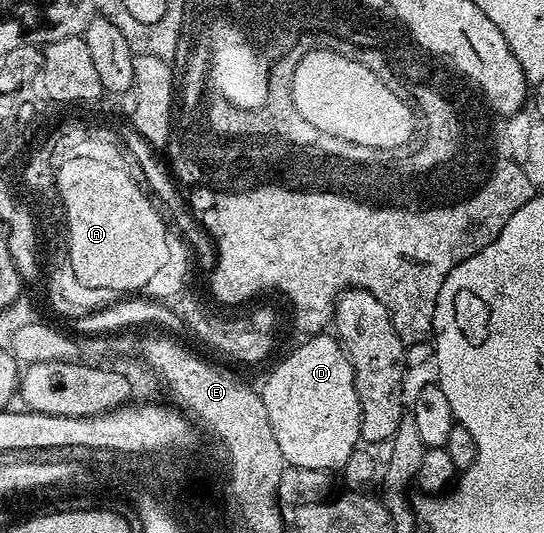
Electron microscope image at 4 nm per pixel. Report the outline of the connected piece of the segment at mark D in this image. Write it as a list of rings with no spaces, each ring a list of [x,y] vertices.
[[[325,339],[307,344],[274,372],[267,391],[273,403],[280,401],[284,414],[280,426],[283,434],[277,445],[282,456],[290,453],[302,467],[329,470],[341,469],[348,462],[360,444],[362,407],[354,385],[354,367],[341,344],[336,346]]]

